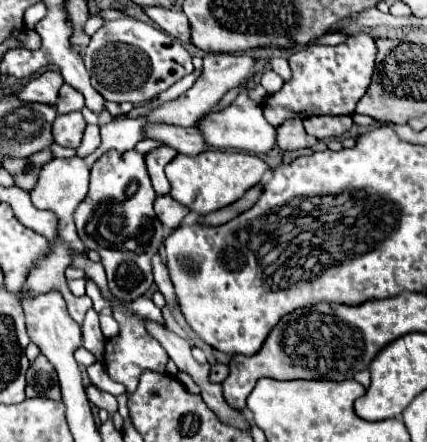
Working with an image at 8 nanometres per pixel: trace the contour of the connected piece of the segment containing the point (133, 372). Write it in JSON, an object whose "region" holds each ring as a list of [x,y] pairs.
{"region":[[[139,296],[137,300],[121,306],[115,306],[113,310],[113,317],[119,322],[119,334],[111,340],[107,340],[105,344],[105,368],[107,368],[107,374],[111,376],[111,380],[115,382],[121,382],[129,394],[135,392],[137,384],[139,384],[139,376],[143,370],[165,370],[165,364],[167,364],[167,352],[163,350],[163,346],[145,330],[145,320],[157,320],[157,322],[163,322],[163,316],[161,316],[161,310],[153,304],[151,298],[147,296]]]}

